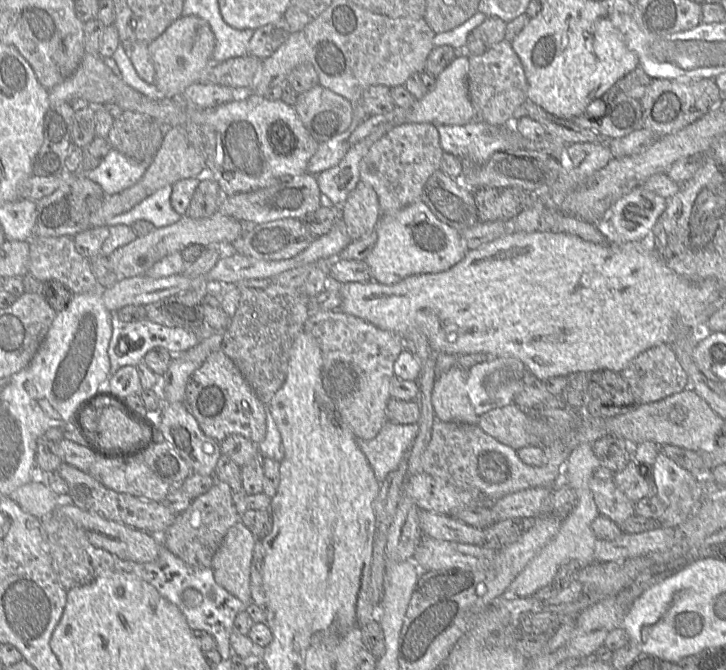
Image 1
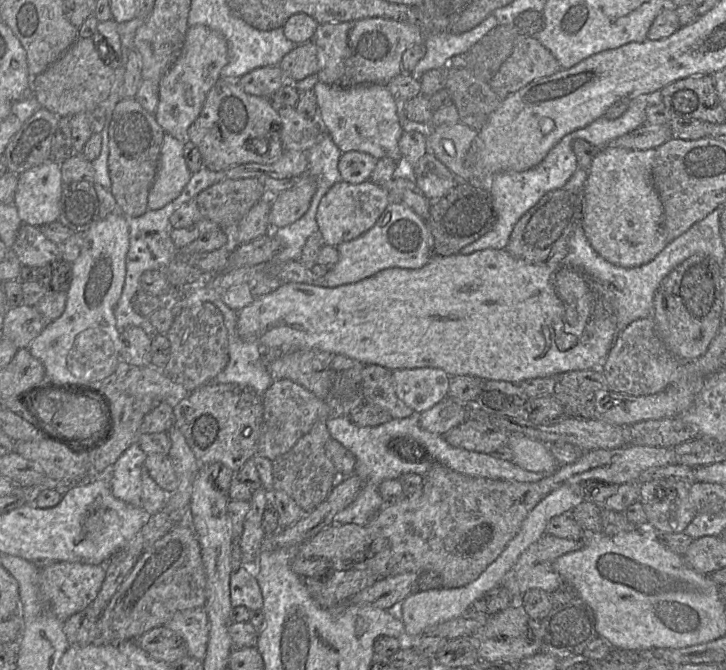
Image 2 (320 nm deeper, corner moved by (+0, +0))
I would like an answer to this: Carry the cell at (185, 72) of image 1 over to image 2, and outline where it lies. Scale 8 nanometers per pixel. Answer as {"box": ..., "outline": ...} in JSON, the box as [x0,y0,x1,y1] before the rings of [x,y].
{"box":[154,25,227,141],"outline":[[[204,25],[188,28],[179,57],[158,84],[159,103],[154,116],[165,133],[190,141],[188,129],[198,118],[207,94],[221,78],[221,70],[227,62],[227,42],[221,33]]]}

